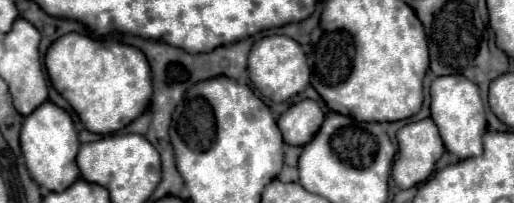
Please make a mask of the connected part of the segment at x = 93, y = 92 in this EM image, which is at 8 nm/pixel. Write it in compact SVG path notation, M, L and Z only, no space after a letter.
M72 32L58 38L48 48L44 64L52 86L74 108L90 132L118 132L136 120L150 105L150 66L146 56L134 46Z

